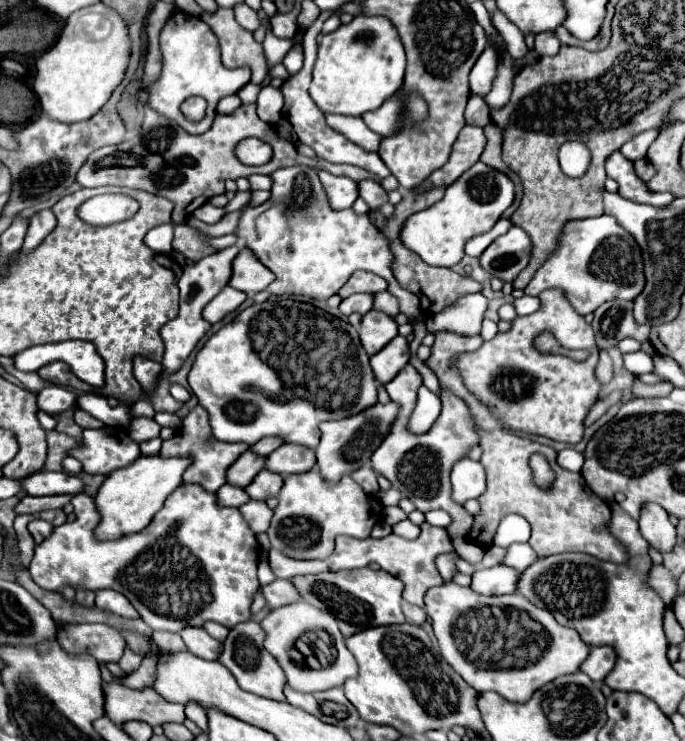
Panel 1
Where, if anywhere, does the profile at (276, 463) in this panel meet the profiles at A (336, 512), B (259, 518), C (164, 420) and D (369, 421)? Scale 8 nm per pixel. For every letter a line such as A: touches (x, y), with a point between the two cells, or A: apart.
A: touches (300, 473)
B: apart
C: apart
D: touches (315, 458)

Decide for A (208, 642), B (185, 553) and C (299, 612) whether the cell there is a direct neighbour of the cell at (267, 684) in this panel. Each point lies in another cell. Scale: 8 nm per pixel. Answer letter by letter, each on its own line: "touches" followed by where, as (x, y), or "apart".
A: touches (222, 650)
B: touches (239, 622)
C: touches (271, 654)

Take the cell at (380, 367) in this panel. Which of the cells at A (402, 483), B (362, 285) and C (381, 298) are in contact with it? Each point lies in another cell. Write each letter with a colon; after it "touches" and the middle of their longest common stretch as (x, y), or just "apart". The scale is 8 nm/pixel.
A: touches (397, 374)
B: apart
C: apart

